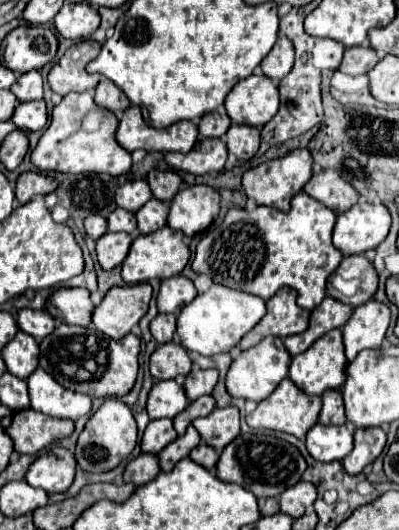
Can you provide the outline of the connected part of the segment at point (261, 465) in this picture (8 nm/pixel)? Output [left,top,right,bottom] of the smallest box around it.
[217,434,307,498]

